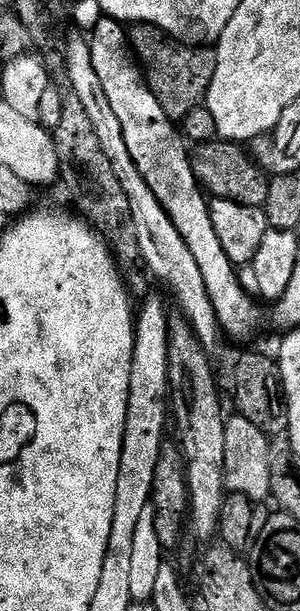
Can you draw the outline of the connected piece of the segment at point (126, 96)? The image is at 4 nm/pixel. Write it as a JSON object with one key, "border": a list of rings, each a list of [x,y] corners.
{"border":[[[107,17],[98,21],[98,25],[90,33],[90,61],[94,61],[98,81],[102,81],[102,90],[106,92],[106,97],[110,97],[110,109],[114,109],[114,117],[122,121],[122,137],[126,137],[126,149],[130,157],[134,157],[134,165],[138,165],[138,173],[142,173],[154,197],[158,197],[162,209],[166,209],[170,221],[174,221],[174,229],[182,233],[182,241],[186,241],[186,249],[190,249],[190,253],[198,261],[203,280],[206,281],[207,292],[210,293],[215,311],[219,315],[221,332],[227,338],[228,335],[232,339],[246,338],[259,325],[260,311],[256,308],[255,301],[244,292],[244,287],[236,276],[238,274],[236,264],[230,261],[230,257],[226,257],[226,249],[222,249],[222,241],[218,241],[218,233],[214,233],[214,221],[210,221],[210,199],[196,179],[189,144],[174,120],[162,109],[158,97],[154,97],[154,93],[148,88],[148,81],[144,78],[132,44],[128,41],[125,24]]]}

